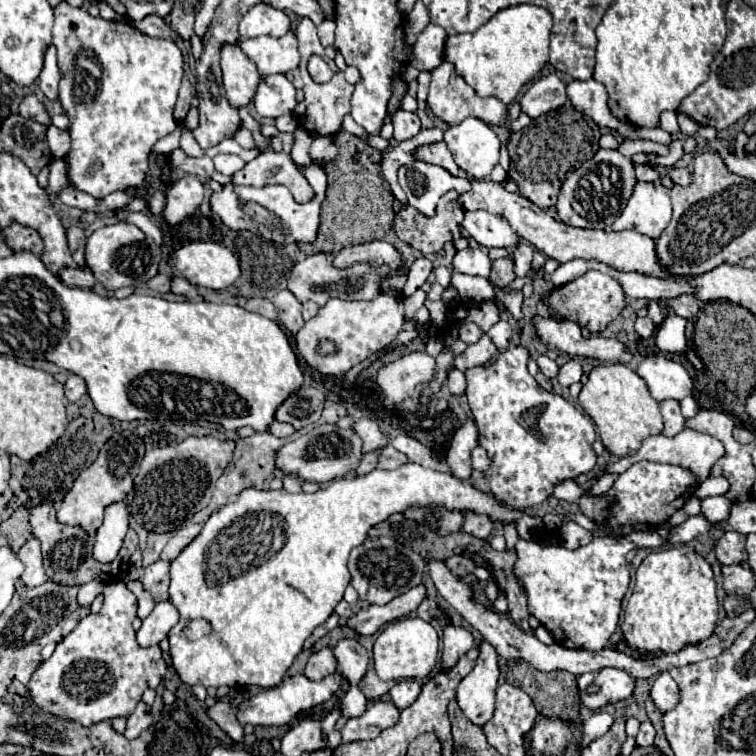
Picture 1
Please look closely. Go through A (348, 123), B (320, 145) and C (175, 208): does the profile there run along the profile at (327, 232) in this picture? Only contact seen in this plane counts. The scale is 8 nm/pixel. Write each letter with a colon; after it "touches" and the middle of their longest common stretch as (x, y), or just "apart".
A: touches (354, 135)
B: touches (336, 153)
C: apart

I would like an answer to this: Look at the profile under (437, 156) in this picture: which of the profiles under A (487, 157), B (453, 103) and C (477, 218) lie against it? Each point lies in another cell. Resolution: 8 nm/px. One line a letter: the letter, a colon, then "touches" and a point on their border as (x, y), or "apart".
A: touches (455, 162)
B: apart
C: apart

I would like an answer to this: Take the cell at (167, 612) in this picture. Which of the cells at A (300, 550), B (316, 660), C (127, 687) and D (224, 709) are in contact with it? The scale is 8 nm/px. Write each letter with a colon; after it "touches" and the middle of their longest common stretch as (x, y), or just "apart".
A: touches (178, 616)
B: apart
C: touches (140, 645)
D: apart

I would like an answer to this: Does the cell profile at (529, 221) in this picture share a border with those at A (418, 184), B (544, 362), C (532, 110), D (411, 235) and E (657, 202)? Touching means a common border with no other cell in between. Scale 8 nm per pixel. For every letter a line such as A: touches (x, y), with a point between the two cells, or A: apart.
A: touches (467, 190)
B: apart
C: apart
D: touches (458, 205)
E: touches (632, 229)

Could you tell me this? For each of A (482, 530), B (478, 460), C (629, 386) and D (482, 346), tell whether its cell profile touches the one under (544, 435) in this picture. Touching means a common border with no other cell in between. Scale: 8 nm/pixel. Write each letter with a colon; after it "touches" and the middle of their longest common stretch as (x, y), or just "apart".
A: apart
B: touches (487, 455)
C: touches (589, 417)
D: touches (476, 367)

